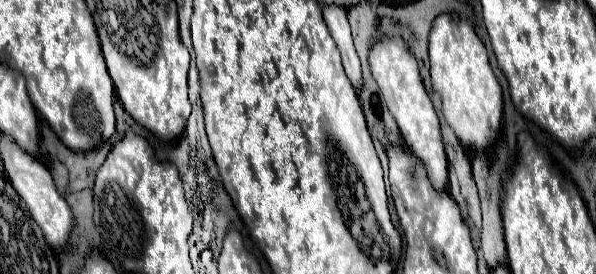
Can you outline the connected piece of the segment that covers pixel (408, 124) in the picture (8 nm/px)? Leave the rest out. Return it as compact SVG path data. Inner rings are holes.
M391 37L391 39L379 39L373 43L371 53L369 53L369 63L371 63L371 73L385 97L385 103L389 105L389 111L393 113L393 117L399 125L399 131L403 135L407 149L413 151L415 157L423 161L431 185L437 191L445 191L449 179L447 179L447 157L443 151L439 119L437 119L437 113L433 109L429 95L423 87L423 81L419 77L415 57L411 55L411 51L407 49L407 45L401 37Z

